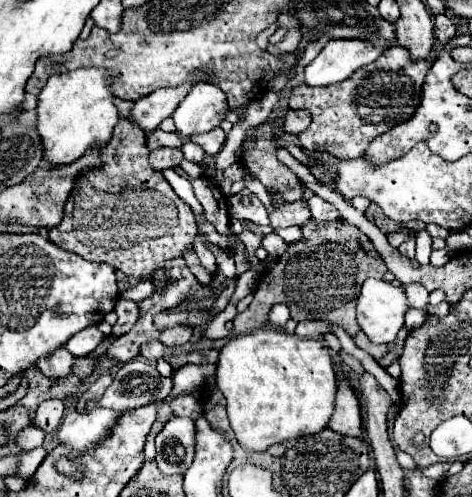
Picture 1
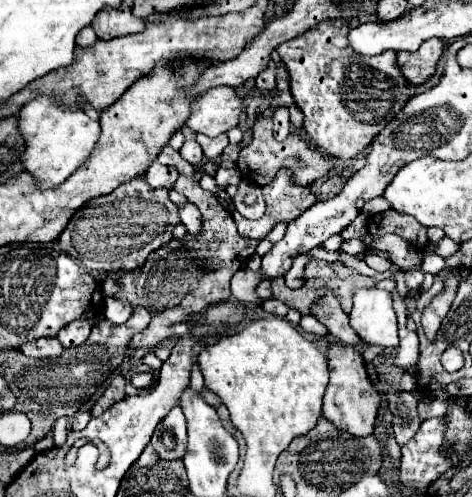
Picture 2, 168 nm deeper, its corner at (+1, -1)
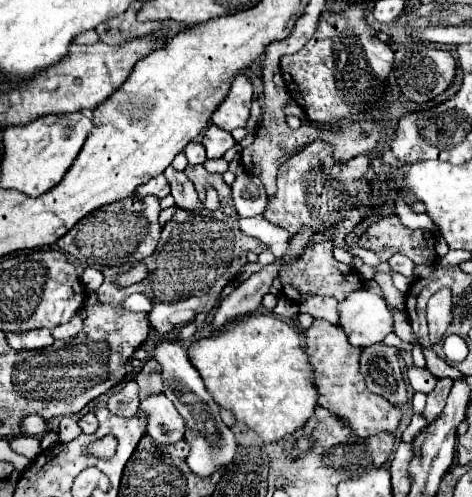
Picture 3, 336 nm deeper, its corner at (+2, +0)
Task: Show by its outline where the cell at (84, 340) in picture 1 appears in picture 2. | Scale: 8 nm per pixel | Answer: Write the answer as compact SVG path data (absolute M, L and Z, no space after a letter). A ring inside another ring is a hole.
M77 320L77 322L69 324L69 326L65 326L65 328L57 334L57 340L59 340L65 348L77 348L77 346L81 346L81 344L89 338L91 328L93 328L93 324L91 324L89 320Z

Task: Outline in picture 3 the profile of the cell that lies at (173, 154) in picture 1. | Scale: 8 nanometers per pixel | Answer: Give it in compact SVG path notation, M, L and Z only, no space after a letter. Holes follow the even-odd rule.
M158 175L158 177L150 179L148 183L144 183L144 185L140 185L140 187L136 189L136 197L154 195L154 197L162 199L162 197L166 197L168 193L170 193L170 185L168 185L168 181L166 181L164 175Z

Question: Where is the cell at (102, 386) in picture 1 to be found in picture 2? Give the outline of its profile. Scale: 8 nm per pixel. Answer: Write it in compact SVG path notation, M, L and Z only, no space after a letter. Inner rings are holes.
M117 376L117 378L107 386L107 390L101 394L101 398L93 404L91 416L101 416L109 406L113 406L115 402L123 400L123 398L125 398L123 386L125 386L125 378L123 378L123 376Z

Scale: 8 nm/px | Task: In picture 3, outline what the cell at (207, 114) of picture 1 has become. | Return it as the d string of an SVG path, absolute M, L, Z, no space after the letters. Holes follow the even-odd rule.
M238 75L224 103L214 111L212 123L224 131L234 131L236 127L246 127L252 101L252 83L246 75Z

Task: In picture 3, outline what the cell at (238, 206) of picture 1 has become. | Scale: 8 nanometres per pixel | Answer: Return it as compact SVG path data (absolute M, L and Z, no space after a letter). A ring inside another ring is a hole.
M250 173L236 175L236 181L232 183L232 197L240 217L262 215L268 205L262 181Z

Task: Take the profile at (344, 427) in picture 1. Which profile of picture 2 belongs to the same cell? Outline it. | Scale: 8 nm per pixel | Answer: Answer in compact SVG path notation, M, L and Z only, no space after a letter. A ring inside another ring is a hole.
M329 344L327 352L327 362L329 362L329 386L323 396L323 416L335 424L335 428L349 432L357 438L369 436L373 432L377 408L379 408L379 392L375 390L373 382L367 376L365 362L361 354L353 346L343 346L343 344Z

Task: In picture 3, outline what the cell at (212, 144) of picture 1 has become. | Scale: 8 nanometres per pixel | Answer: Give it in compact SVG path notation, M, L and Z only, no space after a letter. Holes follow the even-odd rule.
M210 125L204 133L202 145L206 147L206 157L208 159L222 159L224 153L236 145L236 141L228 131L224 131L216 125Z

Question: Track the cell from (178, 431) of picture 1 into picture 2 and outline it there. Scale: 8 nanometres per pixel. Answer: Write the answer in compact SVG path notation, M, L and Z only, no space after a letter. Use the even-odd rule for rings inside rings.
M175 406L155 428L151 438L155 452L163 460L183 460L187 448L187 422L179 406Z

